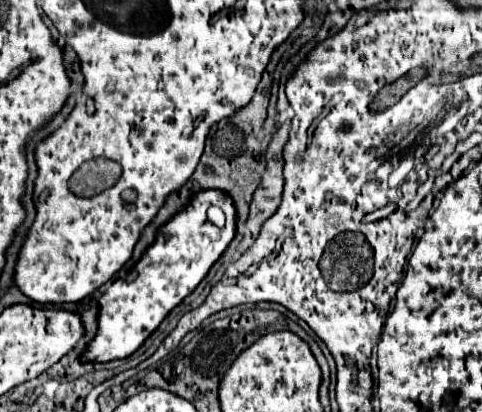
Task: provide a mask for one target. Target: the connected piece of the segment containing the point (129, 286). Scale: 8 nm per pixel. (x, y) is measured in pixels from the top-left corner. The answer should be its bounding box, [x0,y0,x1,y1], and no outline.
[82,189,236,363]

